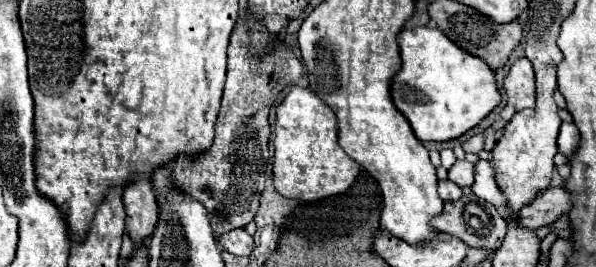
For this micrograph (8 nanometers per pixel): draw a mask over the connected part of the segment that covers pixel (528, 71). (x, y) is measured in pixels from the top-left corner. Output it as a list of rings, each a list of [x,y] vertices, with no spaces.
[[[518,59],[508,77],[504,79],[504,89],[508,95],[508,105],[502,109],[502,119],[510,121],[514,113],[528,109],[536,103],[536,87],[534,87],[534,69],[528,59]]]

